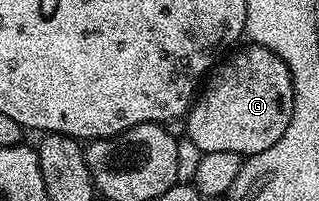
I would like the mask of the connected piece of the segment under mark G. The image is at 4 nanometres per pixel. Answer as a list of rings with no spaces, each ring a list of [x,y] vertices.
[[[239,46],[229,58],[217,64],[184,116],[186,135],[198,153],[231,151],[243,157],[255,155],[276,145],[284,137],[288,121],[292,121],[294,79],[288,65],[266,47],[245,46]]]

